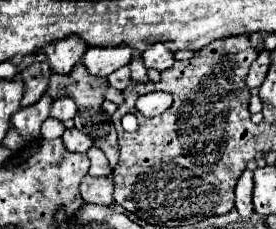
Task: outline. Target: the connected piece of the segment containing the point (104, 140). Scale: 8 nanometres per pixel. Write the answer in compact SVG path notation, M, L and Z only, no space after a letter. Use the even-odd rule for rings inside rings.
M79 62L75 64L75 68L71 70L71 74L51 74L51 80L49 80L49 88L47 88L47 94L55 100L55 98L63 98L63 96L69 96L75 100L77 104L77 114L75 114L75 128L81 130L83 134L87 134L93 144L103 150L103 154L109 158L109 164L111 168L115 168L117 164L117 132L115 132L115 126L111 122L111 116L107 112L103 112L103 102L105 102L105 90L107 90L109 82L105 78L95 78L91 76L85 66Z

